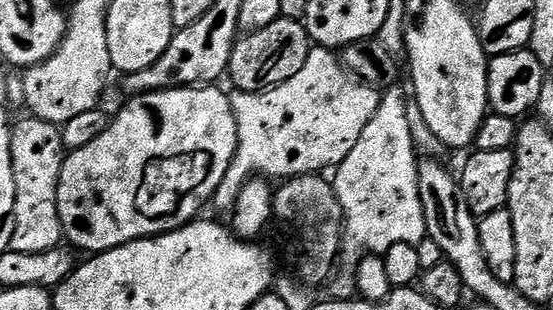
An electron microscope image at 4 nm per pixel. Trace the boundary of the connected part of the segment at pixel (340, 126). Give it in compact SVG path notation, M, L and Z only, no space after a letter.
M311 47L308 62L288 82L266 92L239 92L230 96L236 118L238 145L224 182L216 190L212 204L229 213L240 190L249 180L273 178L282 182L291 176L337 169L348 158L352 146L360 142L364 126L372 122L380 99L379 89L359 80L331 49Z

